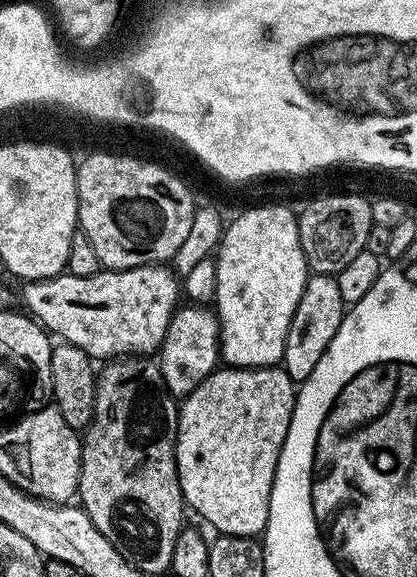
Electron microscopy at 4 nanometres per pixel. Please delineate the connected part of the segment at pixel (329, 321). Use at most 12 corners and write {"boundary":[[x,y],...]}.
{"boundary":[[307,276],[280,365],[316,371],[348,306],[337,276]]}

